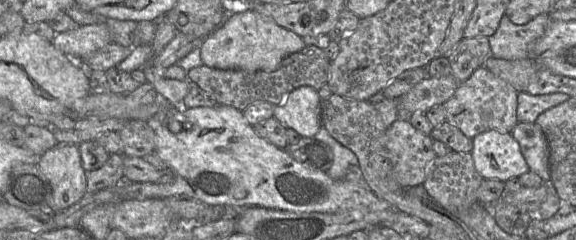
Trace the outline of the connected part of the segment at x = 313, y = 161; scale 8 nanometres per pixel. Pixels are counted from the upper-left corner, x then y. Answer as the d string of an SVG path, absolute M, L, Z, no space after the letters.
M301 137L296 144L287 145L284 150L295 161L315 170L326 172L332 165L331 148L314 137Z

